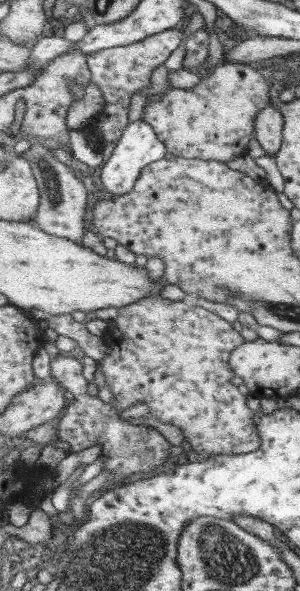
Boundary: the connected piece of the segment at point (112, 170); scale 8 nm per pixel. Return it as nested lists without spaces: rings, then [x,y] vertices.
[[[141,118],[130,123],[101,170],[101,182],[105,190],[115,198],[131,193],[144,169],[148,165],[163,160],[167,152],[169,152],[167,146],[156,134],[153,126],[145,122],[145,119]]]

